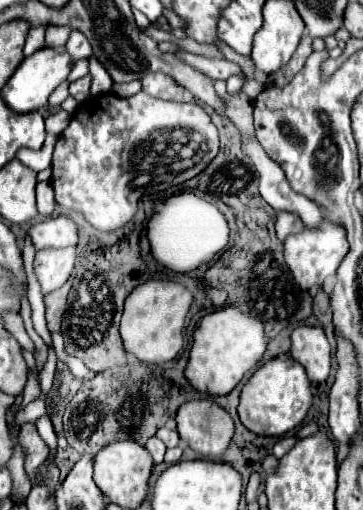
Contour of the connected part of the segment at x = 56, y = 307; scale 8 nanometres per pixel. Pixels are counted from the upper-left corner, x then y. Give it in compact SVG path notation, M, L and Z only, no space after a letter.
M72 278L62 286L58 288L58 292L52 292L50 296L44 296L44 302L46 302L46 320L50 324L50 332L62 332L62 314L66 312L66 296L70 292L70 286L72 286Z

